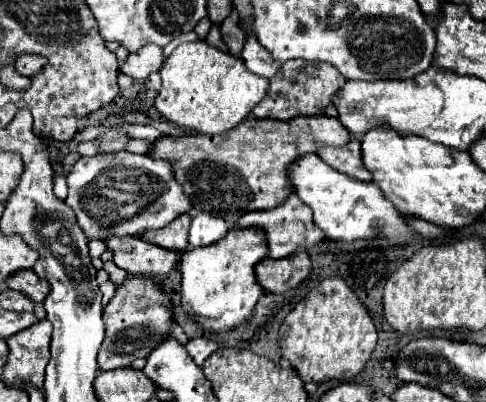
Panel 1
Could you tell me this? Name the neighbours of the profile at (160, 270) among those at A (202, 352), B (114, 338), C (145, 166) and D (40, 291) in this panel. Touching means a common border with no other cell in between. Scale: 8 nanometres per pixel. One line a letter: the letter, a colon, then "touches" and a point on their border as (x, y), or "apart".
A: apart
B: touches (145, 276)
C: touches (122, 236)
D: apart

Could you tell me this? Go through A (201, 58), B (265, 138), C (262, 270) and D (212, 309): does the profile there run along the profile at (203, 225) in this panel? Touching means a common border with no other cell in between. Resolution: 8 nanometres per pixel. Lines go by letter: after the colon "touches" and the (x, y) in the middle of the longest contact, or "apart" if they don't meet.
A: apart
B: touches (213, 215)
C: apart
D: touches (211, 242)

